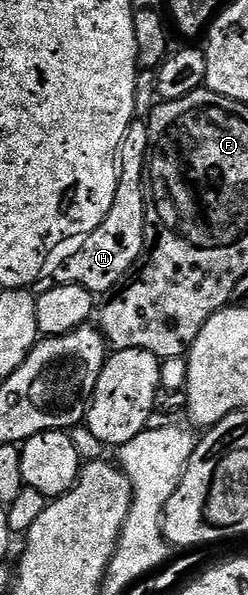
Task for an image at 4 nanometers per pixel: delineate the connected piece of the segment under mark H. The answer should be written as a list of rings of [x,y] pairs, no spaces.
[[[137,129],[126,135],[117,154],[117,188],[115,201],[104,221],[89,235],[71,237],[63,241],[47,257],[47,267],[40,282],[62,287],[74,283],[76,287],[109,293],[124,280],[133,269],[144,248],[145,201],[147,198],[147,139]]]

